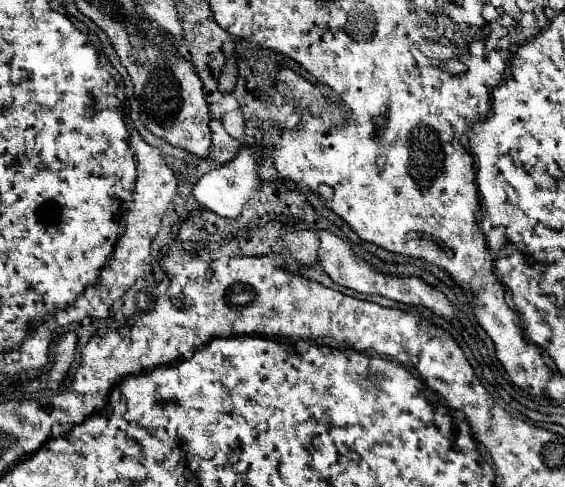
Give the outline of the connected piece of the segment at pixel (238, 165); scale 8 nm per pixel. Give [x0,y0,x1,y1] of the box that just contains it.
[193,147,259,217]

